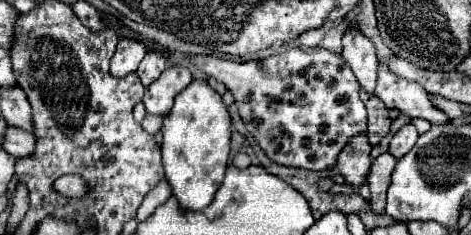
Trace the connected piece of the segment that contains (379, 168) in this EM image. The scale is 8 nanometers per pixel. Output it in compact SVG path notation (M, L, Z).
M389 151L379 155L377 159L373 159L371 173L369 173L369 189L371 189L373 213L383 213L385 195L387 195L387 187L389 187L389 179L391 179L391 171L395 167L395 161L397 159Z

